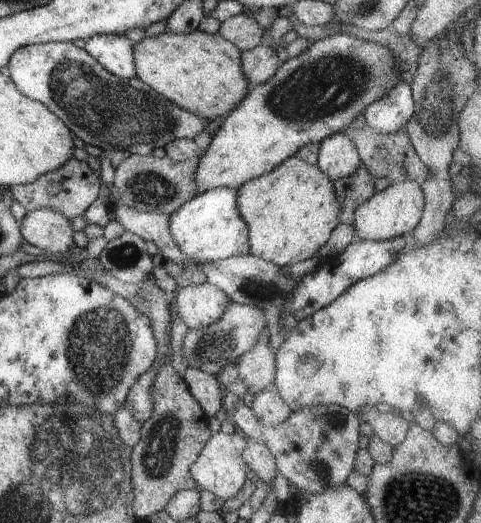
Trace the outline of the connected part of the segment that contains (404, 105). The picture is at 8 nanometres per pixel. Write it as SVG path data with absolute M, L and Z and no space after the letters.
M403 81L388 90L382 98L372 102L364 110L366 123L376 132L389 134L403 130L414 114L411 86Z

